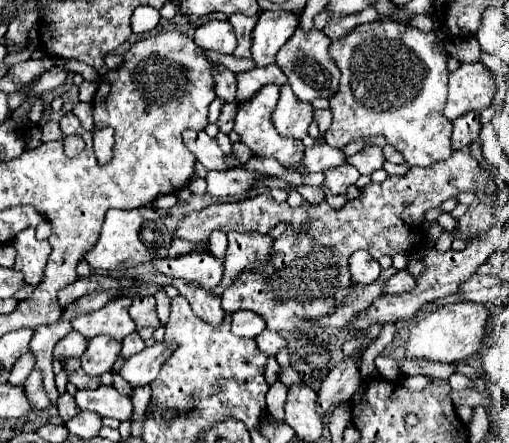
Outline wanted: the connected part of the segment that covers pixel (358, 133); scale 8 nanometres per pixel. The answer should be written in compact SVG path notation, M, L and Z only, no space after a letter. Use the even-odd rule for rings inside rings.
M377 20L361 24L343 38L331 42L331 58L337 62L341 72L339 90L329 98L329 110L333 122L325 132L323 140L333 148L343 148L355 140L383 136L397 152L403 154L411 166L431 166L453 154L451 148L451 120L445 118L443 108L447 102L447 54L437 46L435 32L423 32L409 24L399 24L393 20Z

